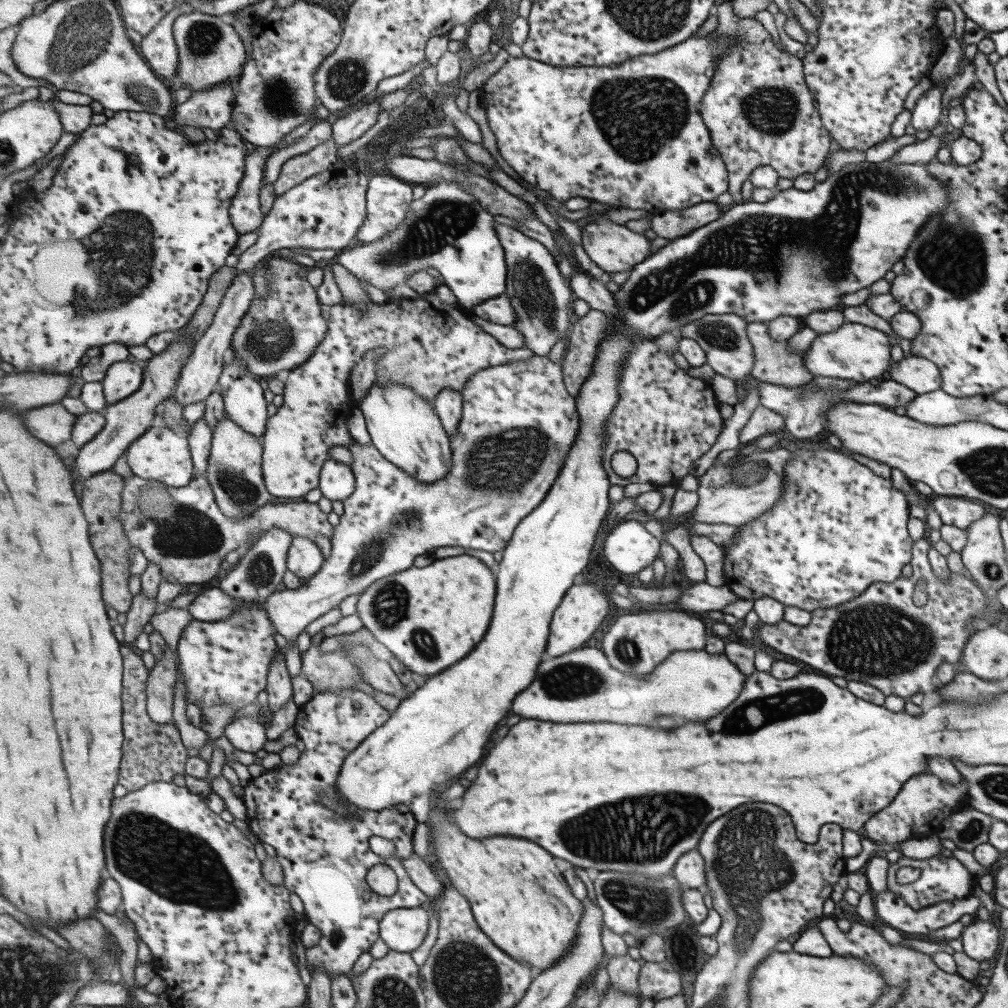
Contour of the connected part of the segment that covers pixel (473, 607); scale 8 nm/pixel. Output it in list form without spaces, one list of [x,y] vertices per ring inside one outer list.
[[[463,553],[433,564],[398,572],[376,580],[361,594],[357,614],[376,640],[381,642],[398,660],[403,661],[413,672],[423,676],[437,675],[449,666],[461,662],[475,646],[485,638],[491,626],[496,608],[497,579],[491,572],[487,557]]]

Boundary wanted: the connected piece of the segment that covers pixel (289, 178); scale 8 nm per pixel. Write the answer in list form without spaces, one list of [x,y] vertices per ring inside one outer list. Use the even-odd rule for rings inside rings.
[[[335,136],[325,144],[316,146],[305,154],[291,157],[281,168],[280,174],[274,183],[275,196],[281,196],[305,179],[311,178],[326,170],[336,170],[335,164],[339,160]]]

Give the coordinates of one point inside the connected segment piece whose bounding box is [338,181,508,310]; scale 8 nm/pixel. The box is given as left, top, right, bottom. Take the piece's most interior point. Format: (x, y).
(448, 229)

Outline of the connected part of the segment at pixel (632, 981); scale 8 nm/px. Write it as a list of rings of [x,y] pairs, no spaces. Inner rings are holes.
[[[627,954],[611,957],[604,960],[608,980],[611,985],[620,988],[623,992],[634,994],[637,999],[644,999],[638,991],[637,976],[641,966],[641,960],[633,960]]]

